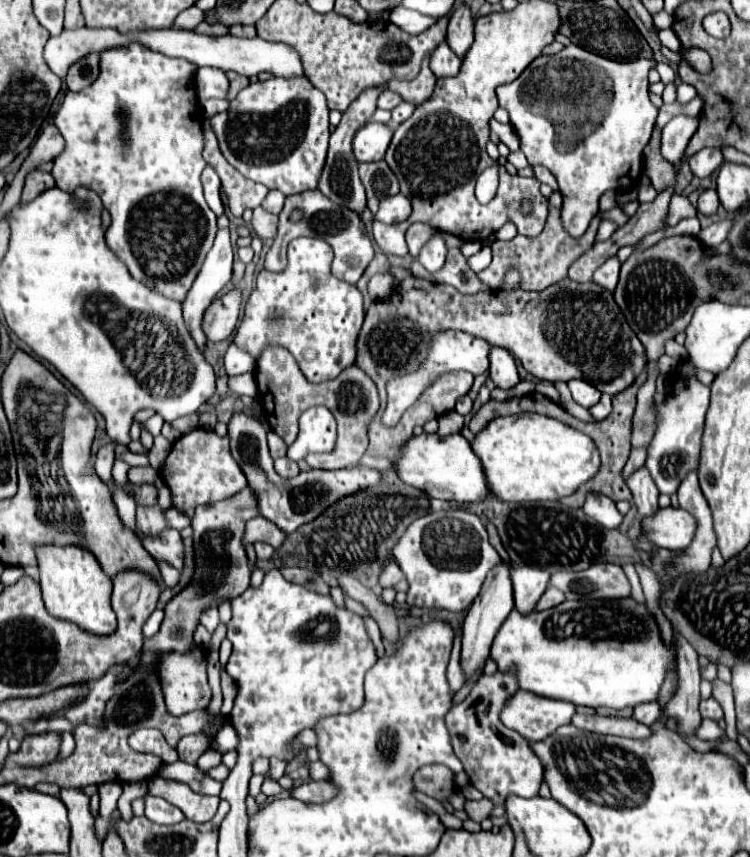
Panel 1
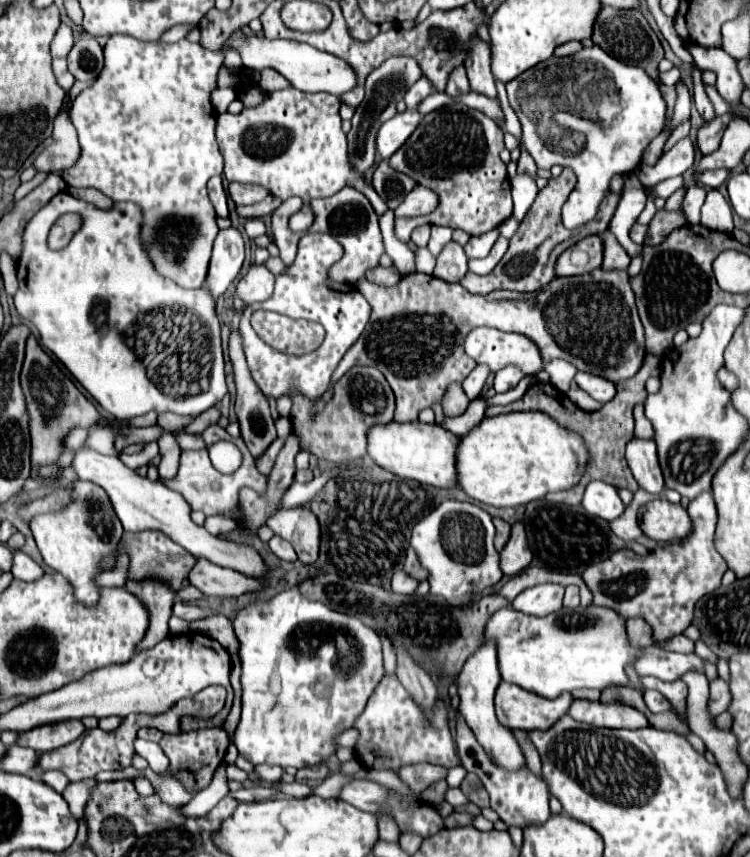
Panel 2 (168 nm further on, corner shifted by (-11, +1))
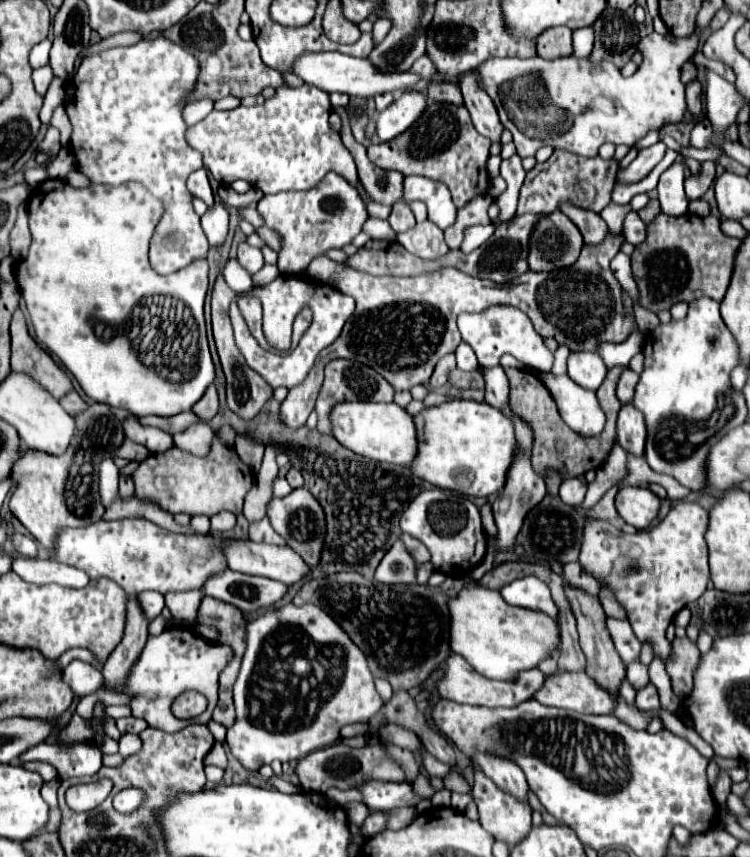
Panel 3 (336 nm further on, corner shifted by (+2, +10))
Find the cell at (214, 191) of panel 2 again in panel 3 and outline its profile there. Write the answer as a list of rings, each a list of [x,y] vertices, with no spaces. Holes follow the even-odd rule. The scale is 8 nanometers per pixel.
[[[201,168],[197,172],[193,172],[187,180],[187,188],[193,196],[201,198],[207,206],[213,204],[213,192],[211,192],[211,186],[209,186],[209,178],[207,178],[207,170]]]

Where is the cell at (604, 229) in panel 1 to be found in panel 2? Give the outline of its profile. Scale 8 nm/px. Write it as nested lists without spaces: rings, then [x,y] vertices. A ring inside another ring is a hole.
[[[630,173],[628,177],[624,177],[624,189],[622,189],[622,197],[620,197],[620,203],[616,207],[616,213],[610,221],[610,227],[608,231],[620,241],[620,245],[630,253],[630,255],[636,255],[642,251],[640,245],[636,245],[628,231],[630,227],[636,223],[638,215],[642,213],[644,205],[646,205],[646,189],[644,185],[640,183],[640,179]]]

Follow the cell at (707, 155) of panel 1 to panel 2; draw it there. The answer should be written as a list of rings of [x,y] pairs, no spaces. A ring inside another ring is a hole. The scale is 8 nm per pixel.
[[[718,117],[710,123],[704,123],[704,127],[698,131],[698,147],[702,151],[702,155],[710,155],[720,147],[720,139],[722,133],[726,131],[730,119],[728,117]]]

